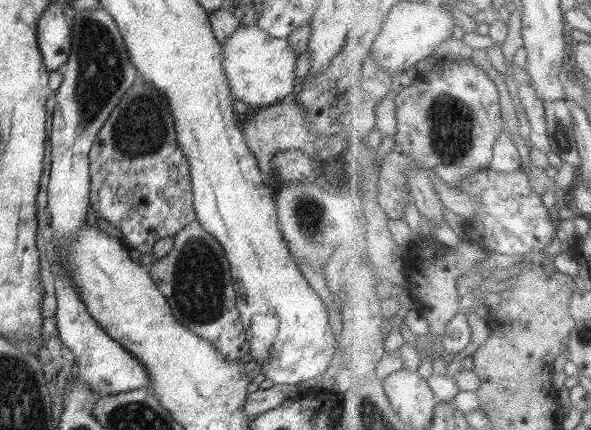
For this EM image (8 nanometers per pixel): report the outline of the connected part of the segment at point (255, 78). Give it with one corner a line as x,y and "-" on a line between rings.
240,25
223,42
222,48
223,69
231,88
231,95
235,100
245,102
254,111
295,97
299,88
294,82
297,56
287,38
274,38
258,25

